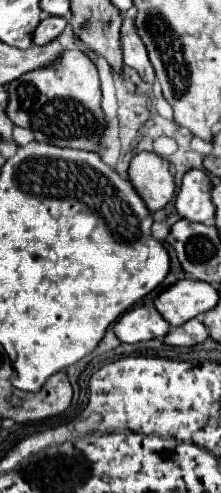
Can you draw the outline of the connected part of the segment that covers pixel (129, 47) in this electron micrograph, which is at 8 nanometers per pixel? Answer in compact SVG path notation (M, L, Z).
M125 18L125 22L123 22L121 44L123 44L123 62L127 66L135 68L147 84L153 84L155 82L155 72L153 72L153 66L147 58L147 50L143 46L143 42L139 40L137 32L135 32L133 18Z

